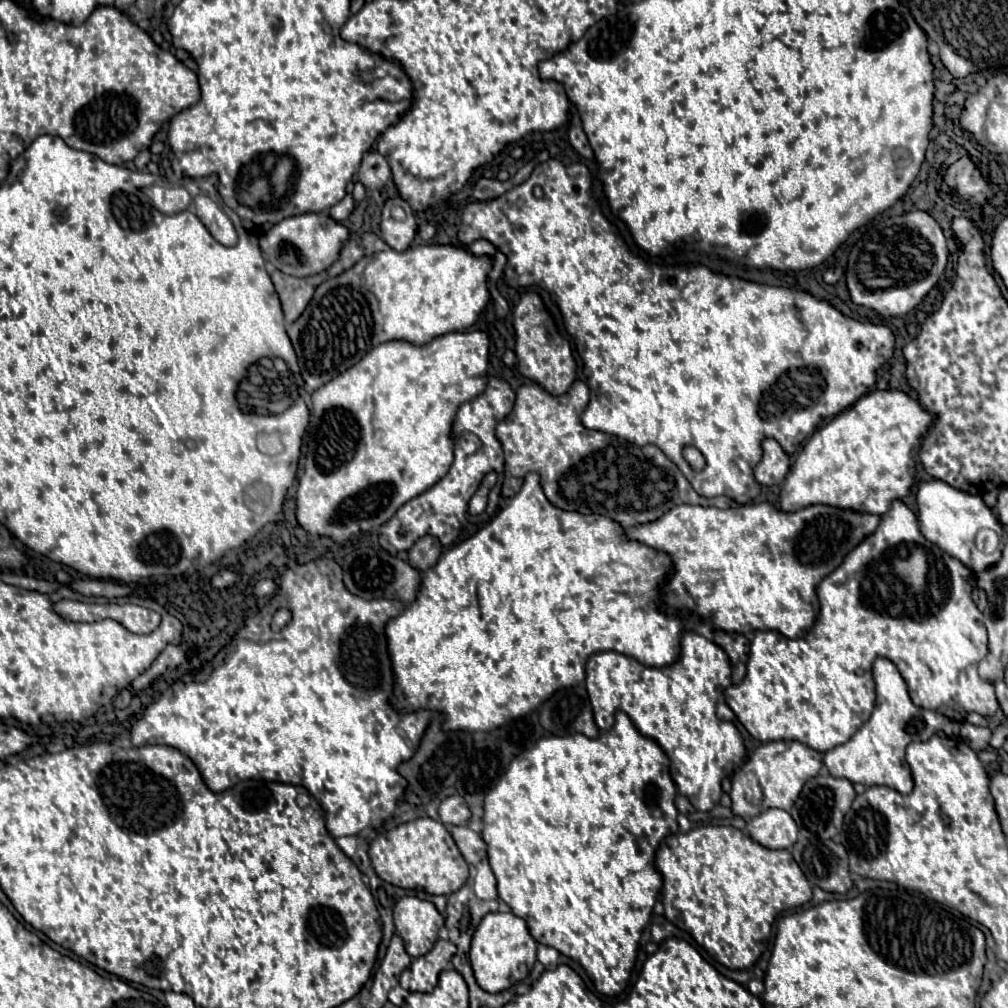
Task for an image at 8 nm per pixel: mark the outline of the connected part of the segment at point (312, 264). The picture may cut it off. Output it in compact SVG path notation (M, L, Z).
M297 214L281 220L269 232L259 238L259 246L263 250L263 258L271 262L277 270L289 276L315 276L325 272L341 254L341 248L349 240L349 230L333 220L329 214Z

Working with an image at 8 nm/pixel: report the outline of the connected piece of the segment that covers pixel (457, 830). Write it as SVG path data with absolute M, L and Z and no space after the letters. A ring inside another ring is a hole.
M449 826L449 830L451 830L453 840L459 846L463 858L469 864L479 864L481 860L487 858L487 844L483 842L481 834L473 832L467 826Z

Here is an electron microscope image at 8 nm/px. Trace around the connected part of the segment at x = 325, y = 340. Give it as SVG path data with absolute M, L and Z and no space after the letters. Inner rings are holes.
M451 244L409 246L403 252L383 250L361 258L353 268L341 276L325 280L317 290L305 312L287 326L287 334L299 358L301 376L307 392L315 392L353 364L357 364L373 346L389 340L407 340L411 344L427 344L445 332L467 330L489 302L487 274L493 268L491 256L475 256L469 250Z

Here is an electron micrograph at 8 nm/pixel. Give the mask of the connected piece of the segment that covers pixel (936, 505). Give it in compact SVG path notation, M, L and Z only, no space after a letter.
M931 480L931 482L919 484L917 506L919 506L919 524L921 524L923 536L929 542L937 544L943 552L961 560L973 572L983 572L985 568L999 562L1001 550L997 550L995 554L985 554L985 552L977 550L977 546L975 546L975 534L979 528L991 528L997 534L1003 534L999 518L985 504L985 500L981 496L961 492L961 490L949 486L947 482L941 482L941 480Z

